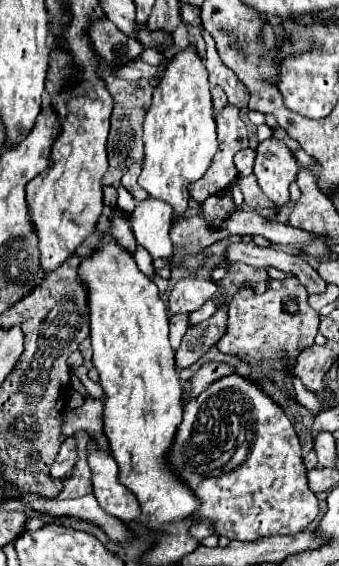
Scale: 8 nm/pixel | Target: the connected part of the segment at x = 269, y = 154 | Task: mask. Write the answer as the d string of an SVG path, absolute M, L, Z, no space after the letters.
M276 138L264 140L256 148L254 160L254 176L262 192L276 204L284 206L290 200L288 186L296 180L298 162L292 150Z

